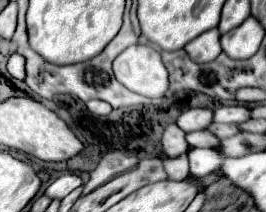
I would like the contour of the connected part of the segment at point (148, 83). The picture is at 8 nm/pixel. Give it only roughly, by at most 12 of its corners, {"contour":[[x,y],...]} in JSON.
{"contour":[[128,46],[114,58],[116,80],[160,98],[168,72],[150,46]]}

